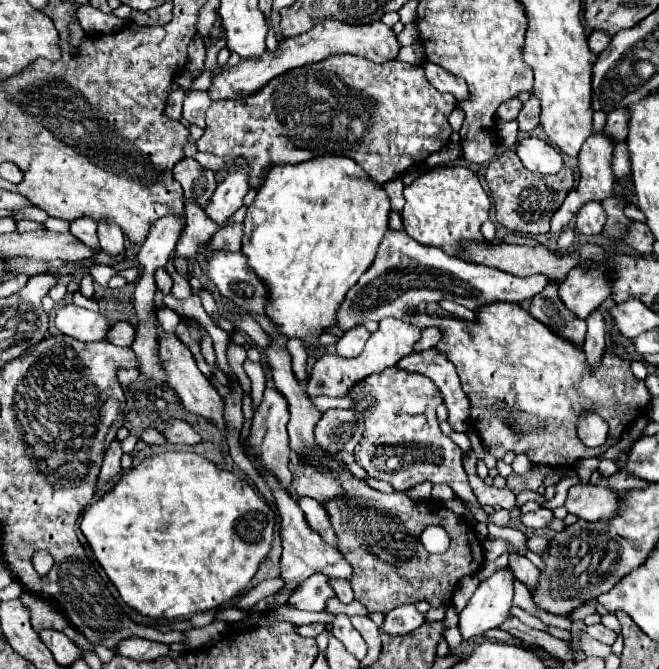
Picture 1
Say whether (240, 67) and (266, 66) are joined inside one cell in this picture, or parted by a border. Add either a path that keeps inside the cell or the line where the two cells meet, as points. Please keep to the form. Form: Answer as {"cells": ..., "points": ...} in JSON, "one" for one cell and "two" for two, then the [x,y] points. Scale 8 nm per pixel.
{"cells":"one","points":[[253,72]]}

